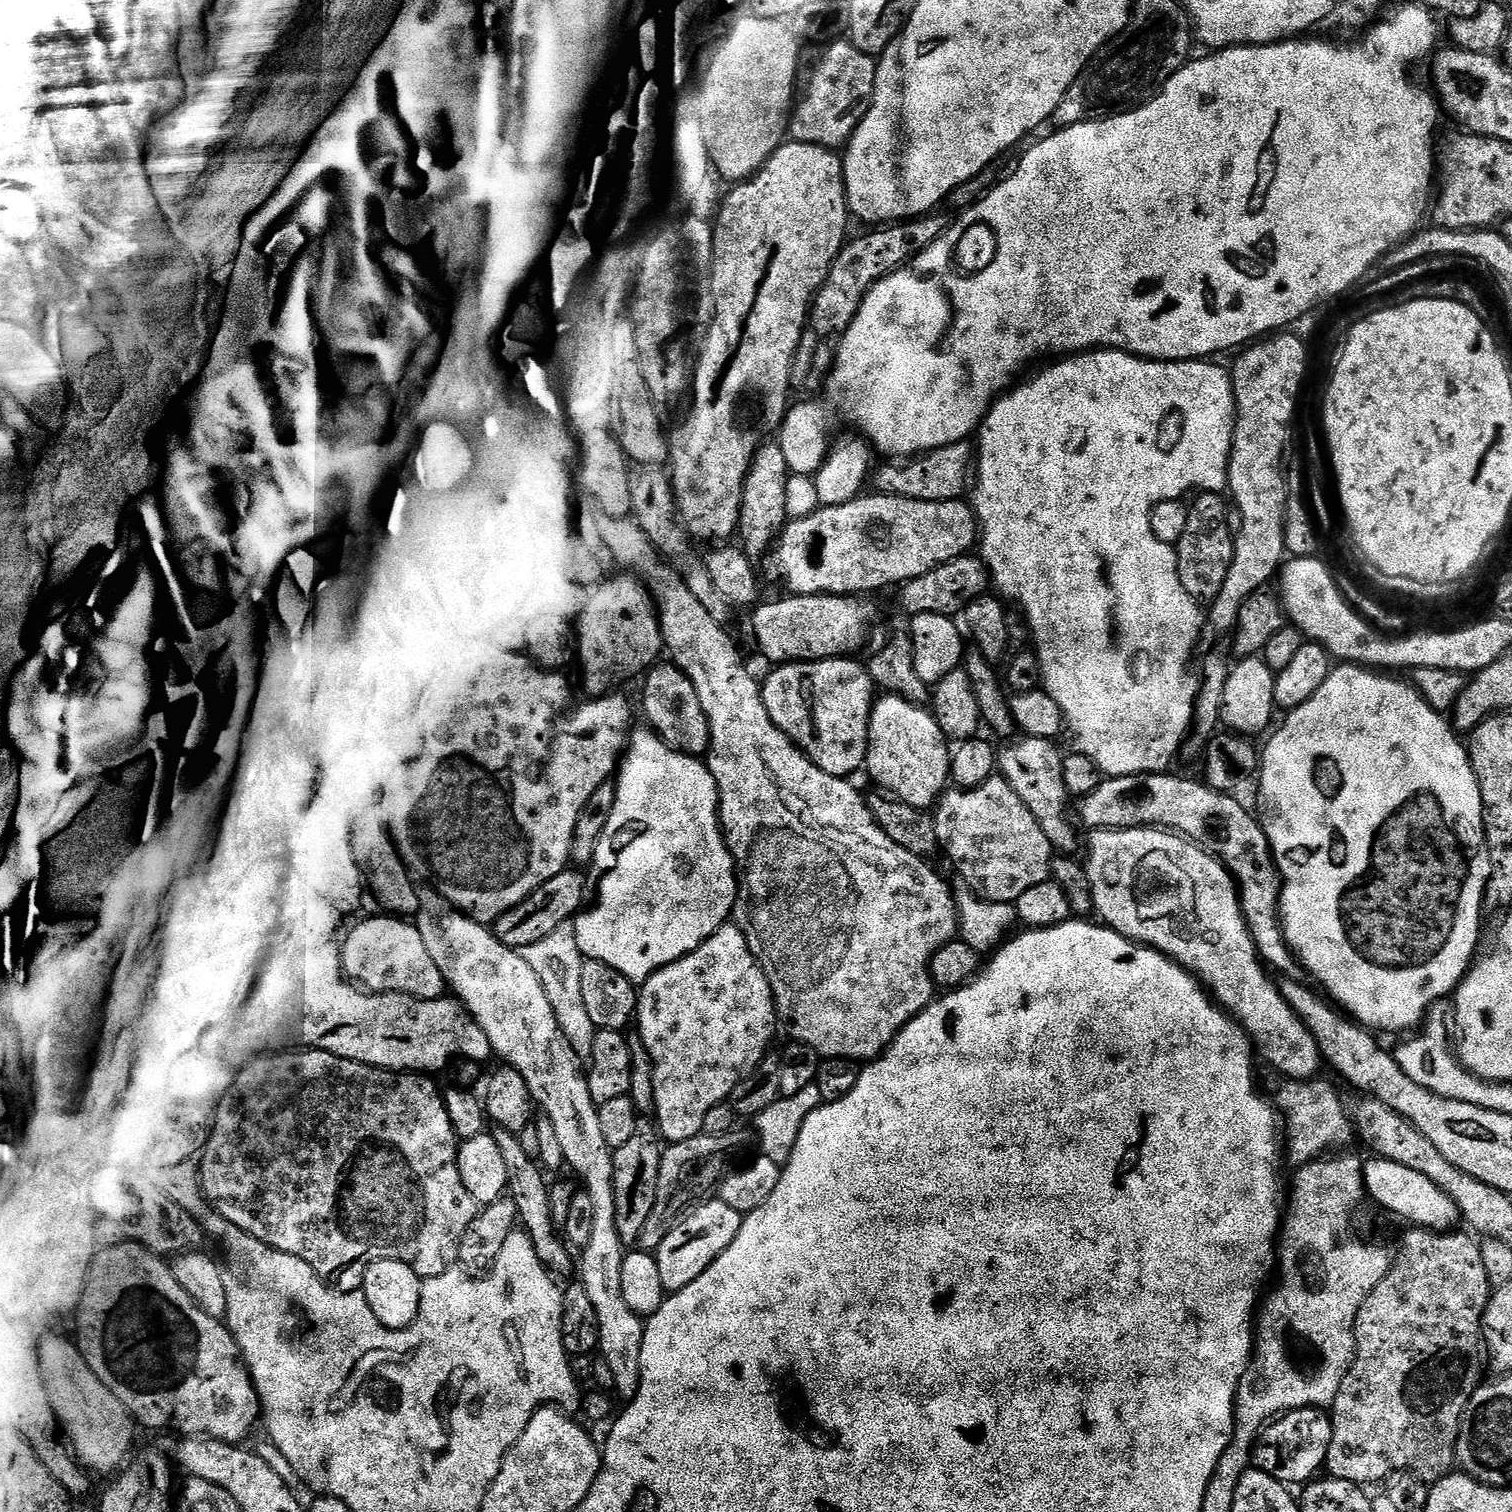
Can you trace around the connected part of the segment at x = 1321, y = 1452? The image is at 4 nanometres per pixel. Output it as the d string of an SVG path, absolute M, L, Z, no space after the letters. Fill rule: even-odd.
M1303 1408L1285 1412L1267 1431L1262 1472L1289 1486L1303 1486L1319 1477L1328 1463L1332 1441L1332 1418L1325 1409ZM1297 1484L1297 1485L1296 1485Z

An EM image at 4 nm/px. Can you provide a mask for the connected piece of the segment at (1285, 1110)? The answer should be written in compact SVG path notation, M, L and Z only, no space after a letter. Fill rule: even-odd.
M1313 1078L1311 1080L1289 1080L1283 1081L1284 1085L1277 1087L1274 1092L1274 1104L1282 1117L1282 1128L1286 1133L1286 1160L1292 1166L1309 1164L1311 1160L1319 1160L1325 1154L1333 1150L1344 1150L1354 1138L1354 1121L1350 1115L1349 1105L1344 1105L1340 1092L1328 1080Z

